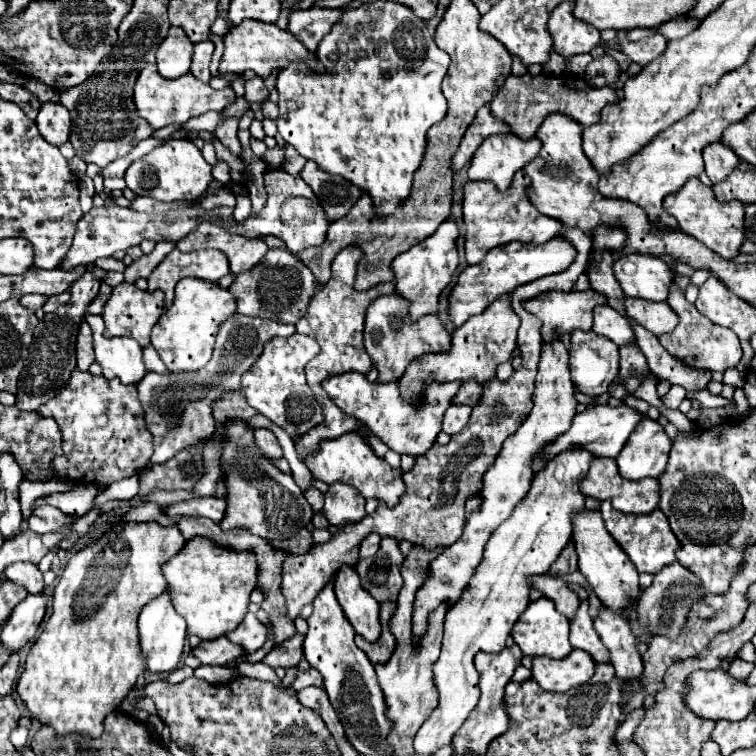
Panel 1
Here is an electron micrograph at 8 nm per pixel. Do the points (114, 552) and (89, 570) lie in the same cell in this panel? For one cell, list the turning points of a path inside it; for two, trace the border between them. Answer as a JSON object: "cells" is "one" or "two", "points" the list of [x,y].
{"cells":"one","points":[[104,567]]}

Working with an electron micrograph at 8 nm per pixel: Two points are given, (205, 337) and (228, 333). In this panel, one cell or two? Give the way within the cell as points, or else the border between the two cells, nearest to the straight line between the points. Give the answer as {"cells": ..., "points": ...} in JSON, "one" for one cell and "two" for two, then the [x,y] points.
{"cells":"two","points":[[169,373],[190,372],[204,368],[209,363],[214,350],[218,325],[223,320],[234,316],[234,313],[238,313]]}

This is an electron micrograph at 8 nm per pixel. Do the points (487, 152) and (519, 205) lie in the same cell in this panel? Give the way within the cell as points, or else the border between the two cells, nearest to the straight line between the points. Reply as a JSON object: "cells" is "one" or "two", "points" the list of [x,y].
{"cells":"two","points":[[468,181],[489,181],[494,184],[494,187],[499,192],[504,192],[511,185],[514,175],[518,171],[522,171]]}

